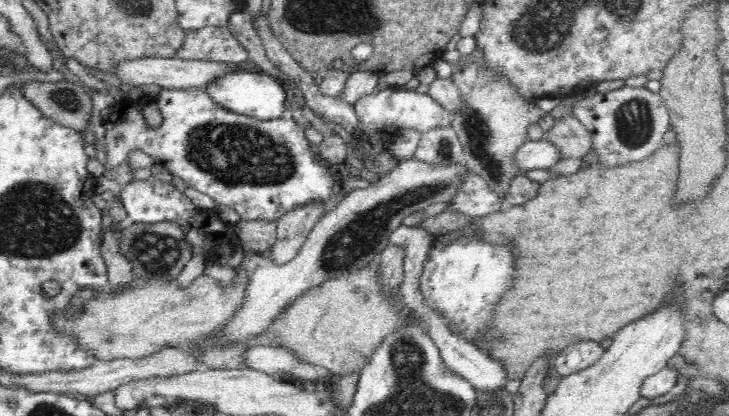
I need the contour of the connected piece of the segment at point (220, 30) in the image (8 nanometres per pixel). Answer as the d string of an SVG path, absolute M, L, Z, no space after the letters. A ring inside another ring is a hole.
M206 26L200 30L186 31L184 46L178 58L218 62L246 62L248 53L227 30L227 27Z

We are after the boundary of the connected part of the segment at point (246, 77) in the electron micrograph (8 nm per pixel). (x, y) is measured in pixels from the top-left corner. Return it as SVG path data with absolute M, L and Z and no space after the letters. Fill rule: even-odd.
M240 71L220 80L214 80L206 86L206 91L230 111L262 120L274 120L283 116L286 110L286 83L278 77L273 77L261 71Z

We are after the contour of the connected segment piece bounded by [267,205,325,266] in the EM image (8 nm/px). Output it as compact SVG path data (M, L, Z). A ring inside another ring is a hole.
M309 205L297 209L277 222L277 237L267 255L278 266L292 260L302 250L304 241L312 228L325 215L324 205Z

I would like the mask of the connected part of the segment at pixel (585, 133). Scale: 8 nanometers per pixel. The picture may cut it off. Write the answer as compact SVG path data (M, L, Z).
M573 113L555 119L554 126L543 138L560 147L564 158L584 159L591 148L590 131Z

